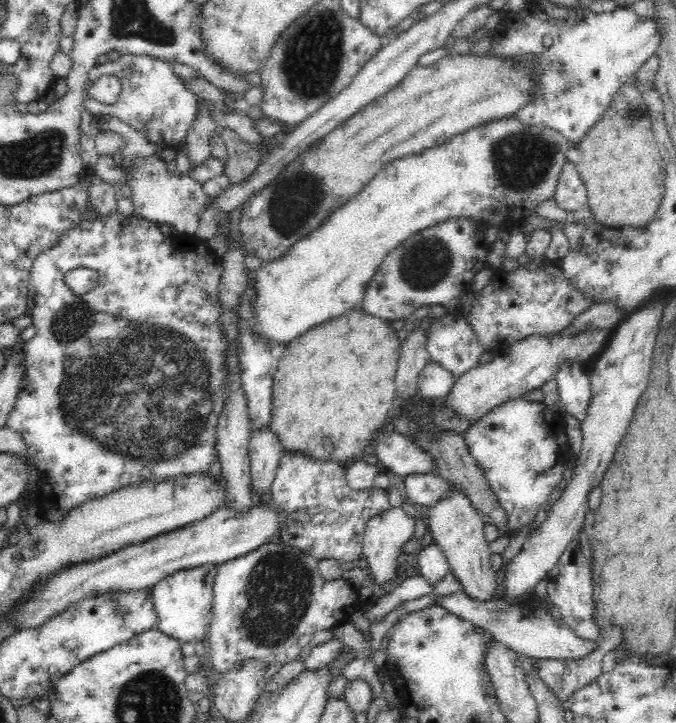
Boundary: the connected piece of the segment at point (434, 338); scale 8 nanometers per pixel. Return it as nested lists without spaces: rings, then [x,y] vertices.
[[[446,314],[433,319],[427,328],[426,348],[436,361],[458,378],[468,369],[478,366],[484,350],[479,345],[473,328],[464,316]]]

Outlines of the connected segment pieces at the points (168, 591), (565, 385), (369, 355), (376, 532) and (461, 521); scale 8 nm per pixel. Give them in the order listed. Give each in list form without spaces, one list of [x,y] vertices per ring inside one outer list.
[[[206,566],[179,570],[165,576],[151,589],[151,599],[156,611],[156,628],[165,635],[182,642],[206,639],[207,628],[212,620],[212,592],[206,592]]]
[[[564,362],[554,376],[559,397],[565,406],[566,414],[582,423],[591,402],[589,375],[584,373],[580,362]]]
[[[352,309],[346,311],[343,315],[323,322],[318,326],[308,329],[302,336],[295,338],[292,342],[287,343],[287,350],[284,351],[272,384],[272,419],[269,428],[278,436],[281,447],[286,453],[302,453],[310,455],[315,460],[328,462],[332,460],[337,464],[348,461],[350,458],[358,456],[358,454],[367,454],[370,451],[371,441],[378,429],[390,419],[393,410],[397,409],[395,372],[397,371],[398,358],[400,356],[400,344],[403,335],[396,329],[392,328],[389,321],[372,316],[364,309]]]
[[[401,506],[390,507],[388,510],[381,512],[378,516],[373,516],[367,521],[361,553],[364,554],[366,562],[368,563],[366,569],[369,572],[370,583],[379,584],[383,588],[387,587],[387,592],[391,590],[386,584],[392,582],[397,576],[396,570],[399,567],[398,557],[403,554],[402,547],[414,536],[414,528],[414,517],[412,518],[410,515],[407,515]]]
[[[450,485],[443,498],[428,507],[428,515],[425,518],[428,539],[438,545],[446,555],[449,572],[459,580],[466,594],[478,601],[498,598],[500,592],[496,592],[498,590],[496,572],[492,571],[490,565],[491,551],[483,531],[485,522],[470,503],[470,499],[464,495],[464,491]]]

